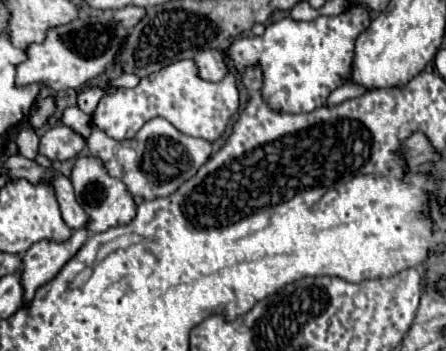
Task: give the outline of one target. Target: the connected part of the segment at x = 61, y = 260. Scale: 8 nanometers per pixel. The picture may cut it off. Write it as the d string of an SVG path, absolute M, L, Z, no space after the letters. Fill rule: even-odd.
M77 230L65 242L43 240L33 244L23 254L21 266L21 286L25 304L31 304L35 290L57 276L57 272L77 254L77 250L85 244L87 230Z

